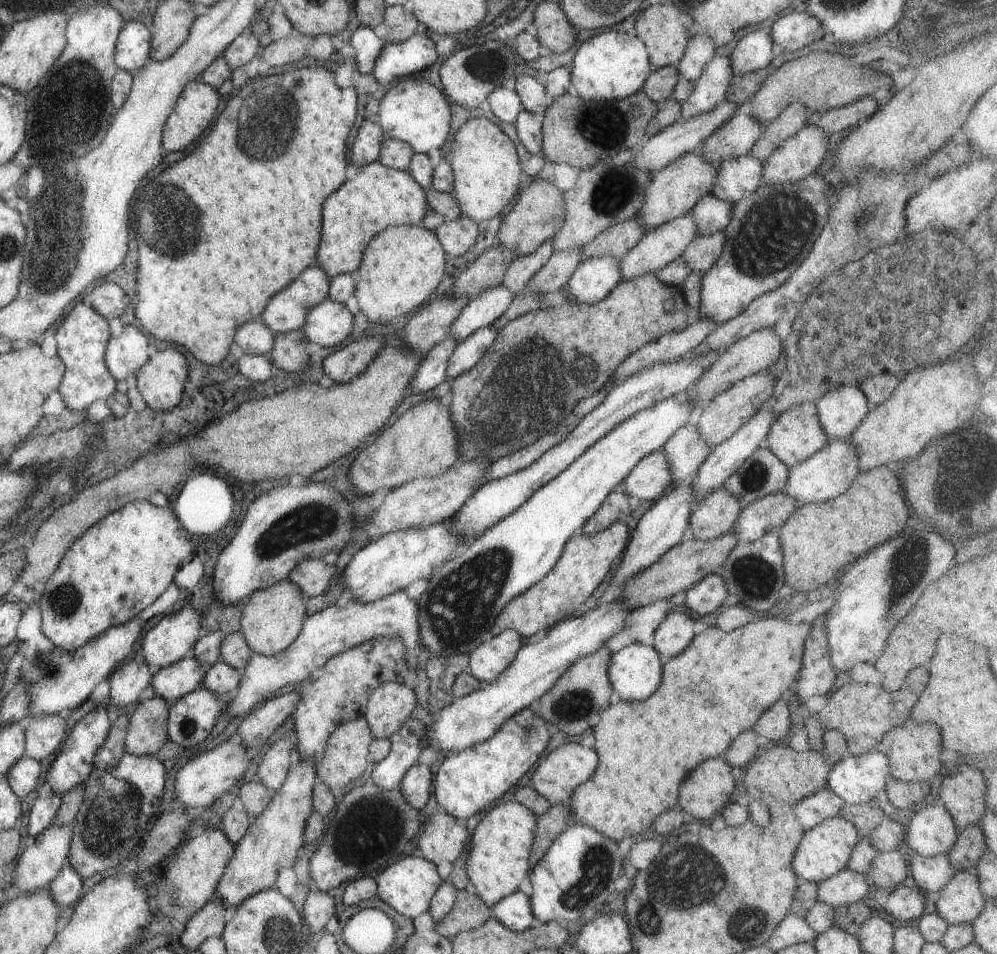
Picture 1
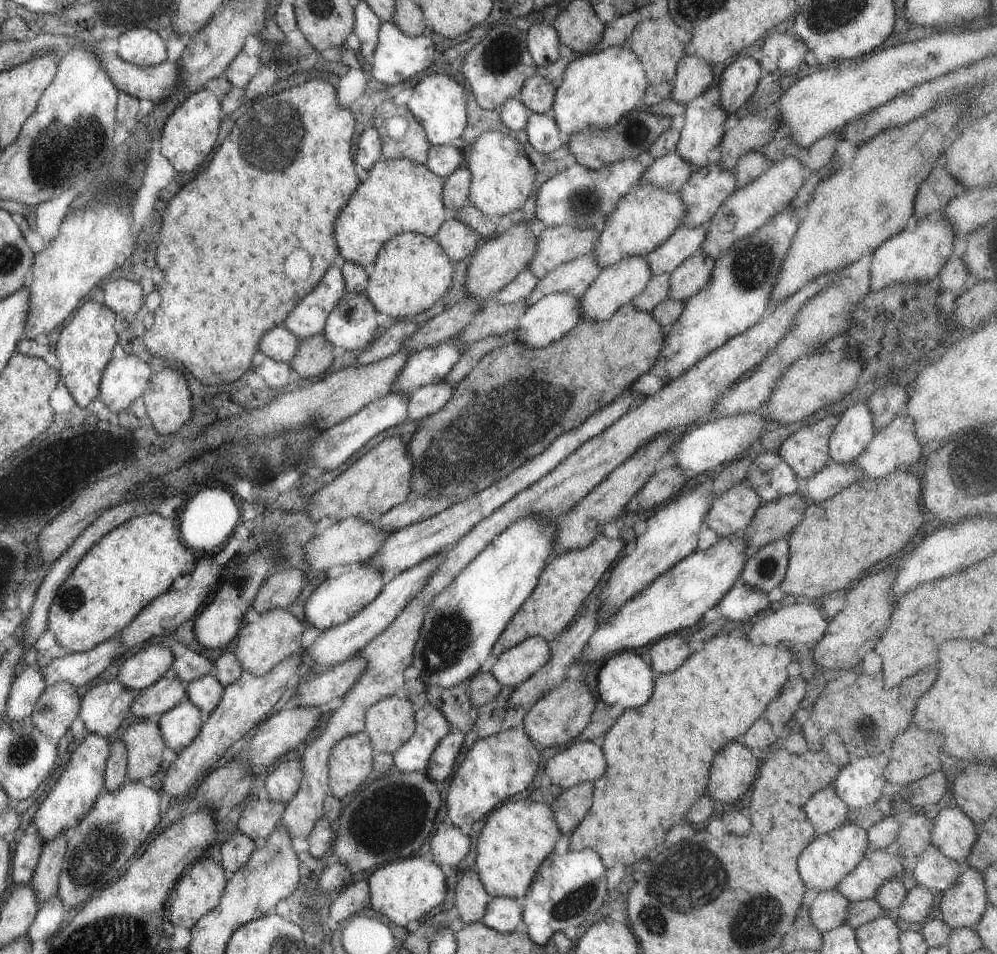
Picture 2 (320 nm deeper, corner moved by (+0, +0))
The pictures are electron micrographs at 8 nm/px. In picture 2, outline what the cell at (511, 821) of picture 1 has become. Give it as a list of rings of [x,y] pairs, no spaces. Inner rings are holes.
[[[507,799],[485,817],[477,844],[474,869],[485,892],[493,897],[524,896],[539,868],[561,836],[552,810],[544,802]]]

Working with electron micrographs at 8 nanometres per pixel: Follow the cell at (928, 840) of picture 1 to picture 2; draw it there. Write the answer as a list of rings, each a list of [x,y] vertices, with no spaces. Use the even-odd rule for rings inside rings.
[[[943,807],[932,818],[930,844],[948,859],[964,866],[966,856],[976,839],[977,824],[969,820],[960,808]]]

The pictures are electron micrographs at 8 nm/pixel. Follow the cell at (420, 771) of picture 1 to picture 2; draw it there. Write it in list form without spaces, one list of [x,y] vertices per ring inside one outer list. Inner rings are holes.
[[[449,731],[432,750],[426,767],[422,770],[441,789],[441,784],[452,771],[452,764],[457,763],[457,754],[461,752],[461,745],[465,735],[459,731]]]

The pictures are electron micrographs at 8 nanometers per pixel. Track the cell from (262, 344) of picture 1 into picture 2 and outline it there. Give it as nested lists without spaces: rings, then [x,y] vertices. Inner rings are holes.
[[[277,325],[265,332],[258,342],[258,351],[266,357],[288,363],[295,356],[299,339],[291,334],[283,325]]]

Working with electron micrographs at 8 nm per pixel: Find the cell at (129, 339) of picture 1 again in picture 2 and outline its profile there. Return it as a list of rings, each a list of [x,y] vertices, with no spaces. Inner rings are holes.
[[[135,355],[122,359],[112,356],[103,368],[96,396],[113,418],[120,410],[128,409],[137,396],[141,396],[151,375],[147,363]]]

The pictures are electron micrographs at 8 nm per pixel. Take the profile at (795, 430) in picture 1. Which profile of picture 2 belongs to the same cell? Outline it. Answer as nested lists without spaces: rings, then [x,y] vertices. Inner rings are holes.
[[[831,415],[801,426],[781,442],[775,453],[797,478],[813,476],[829,461],[828,438],[837,421],[838,416]]]

